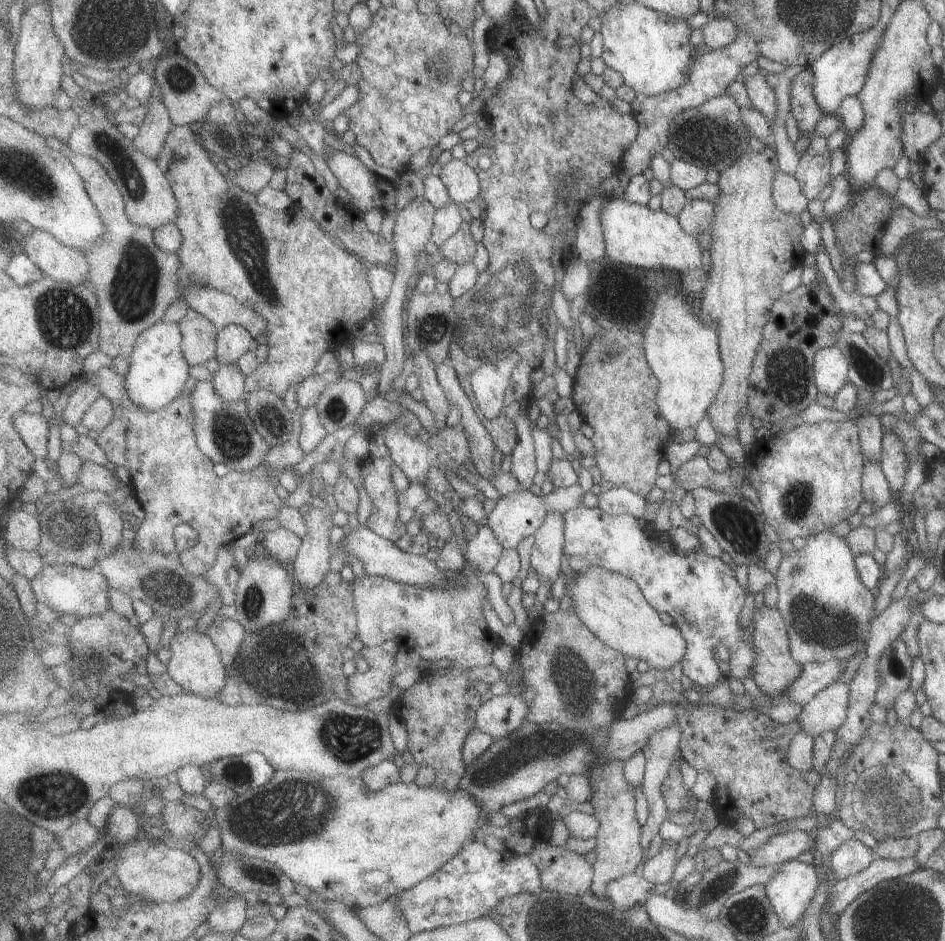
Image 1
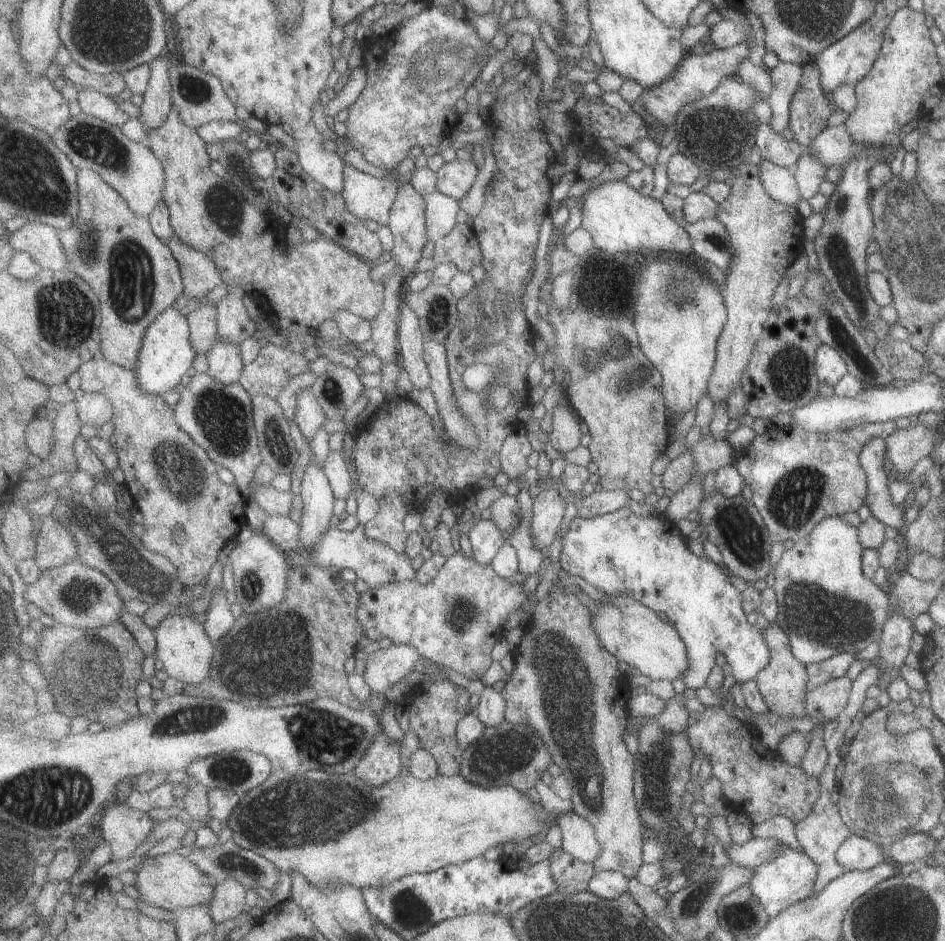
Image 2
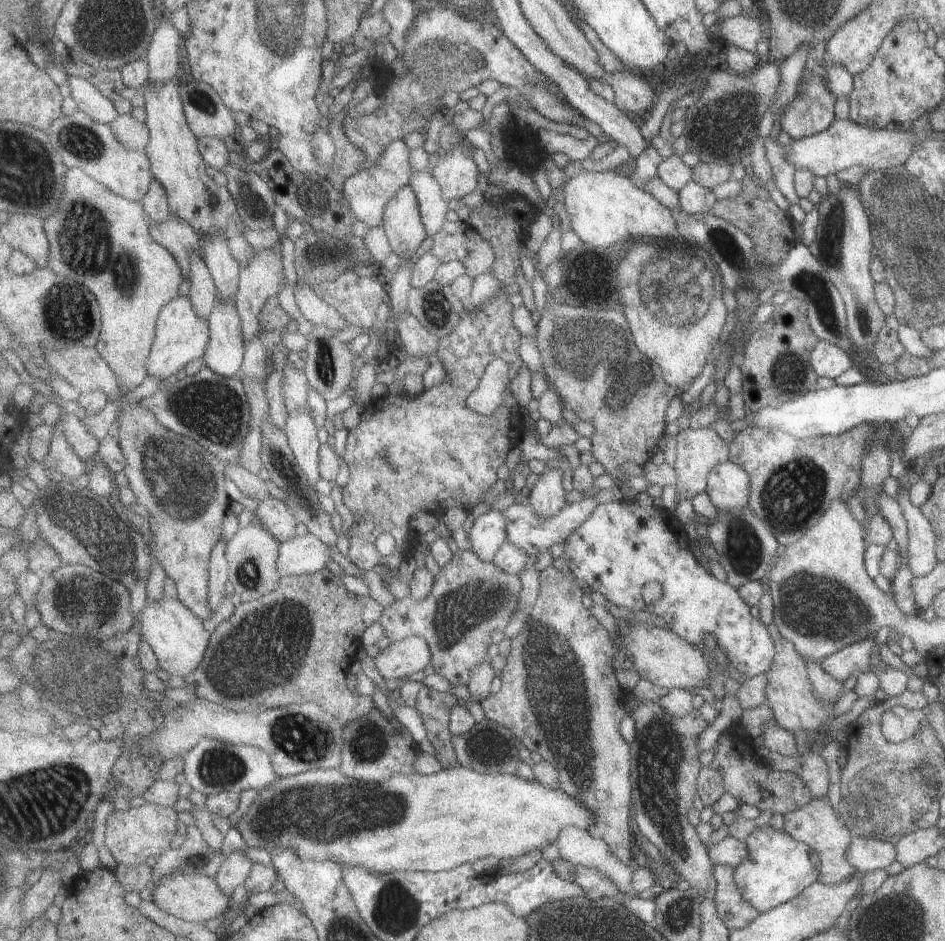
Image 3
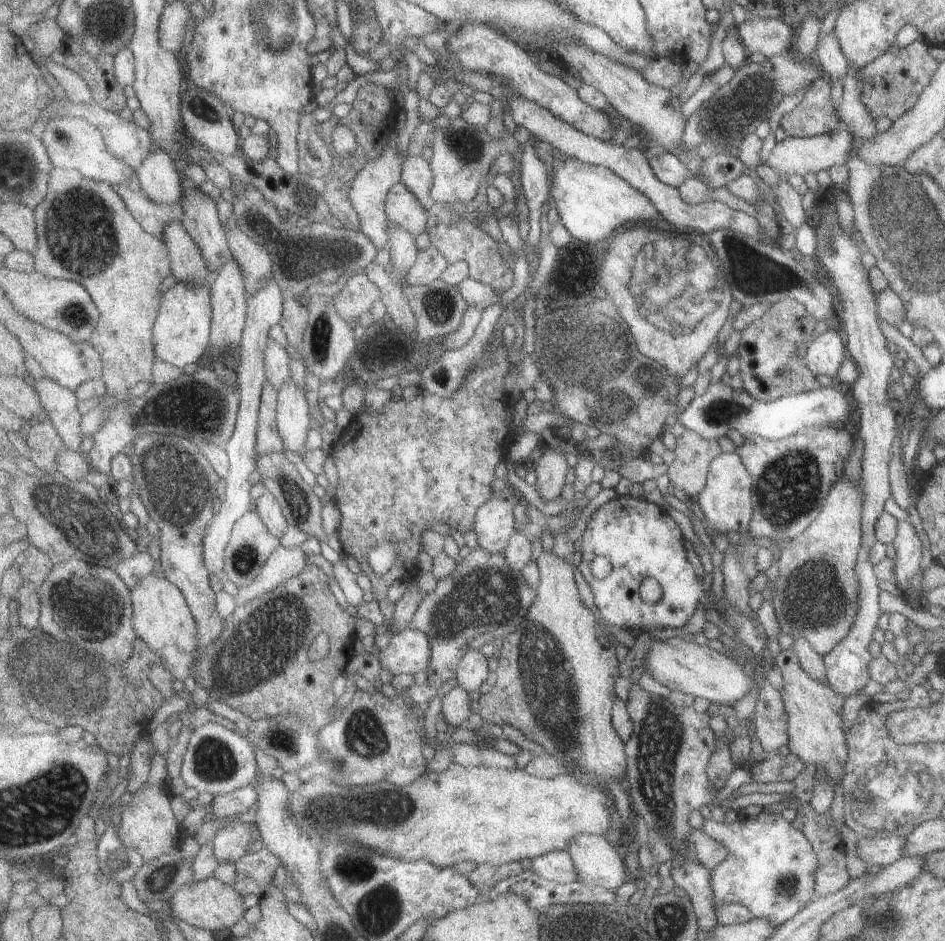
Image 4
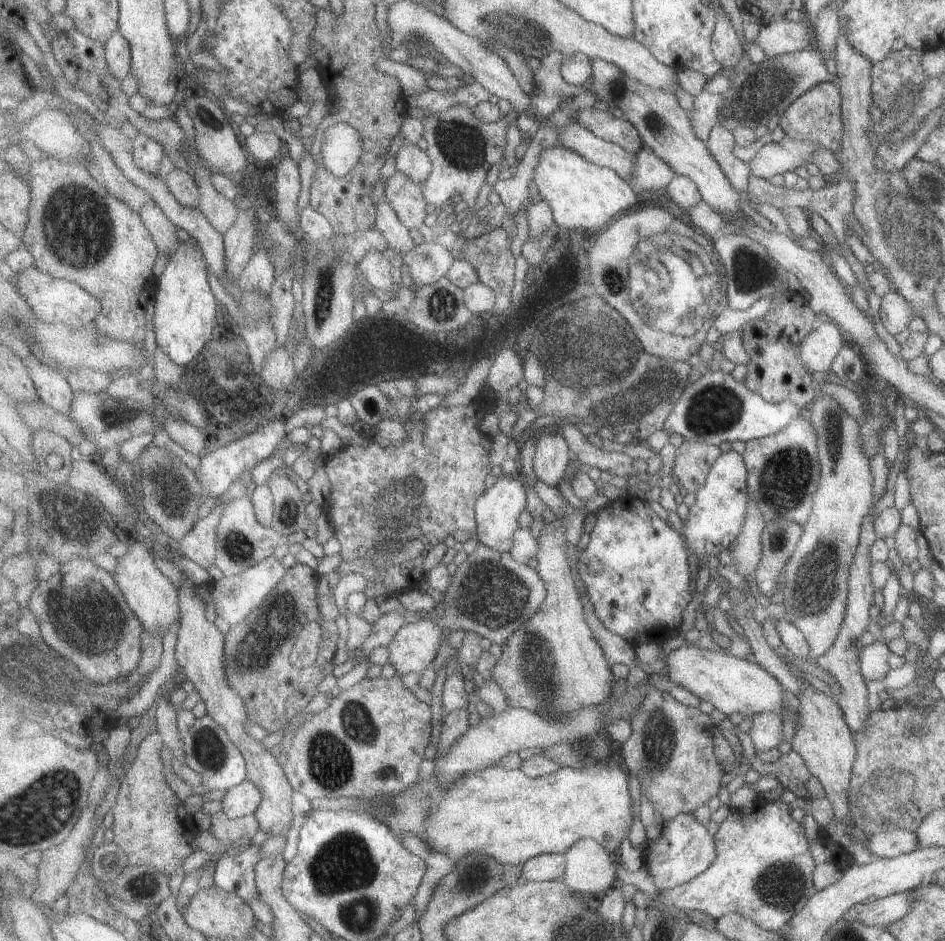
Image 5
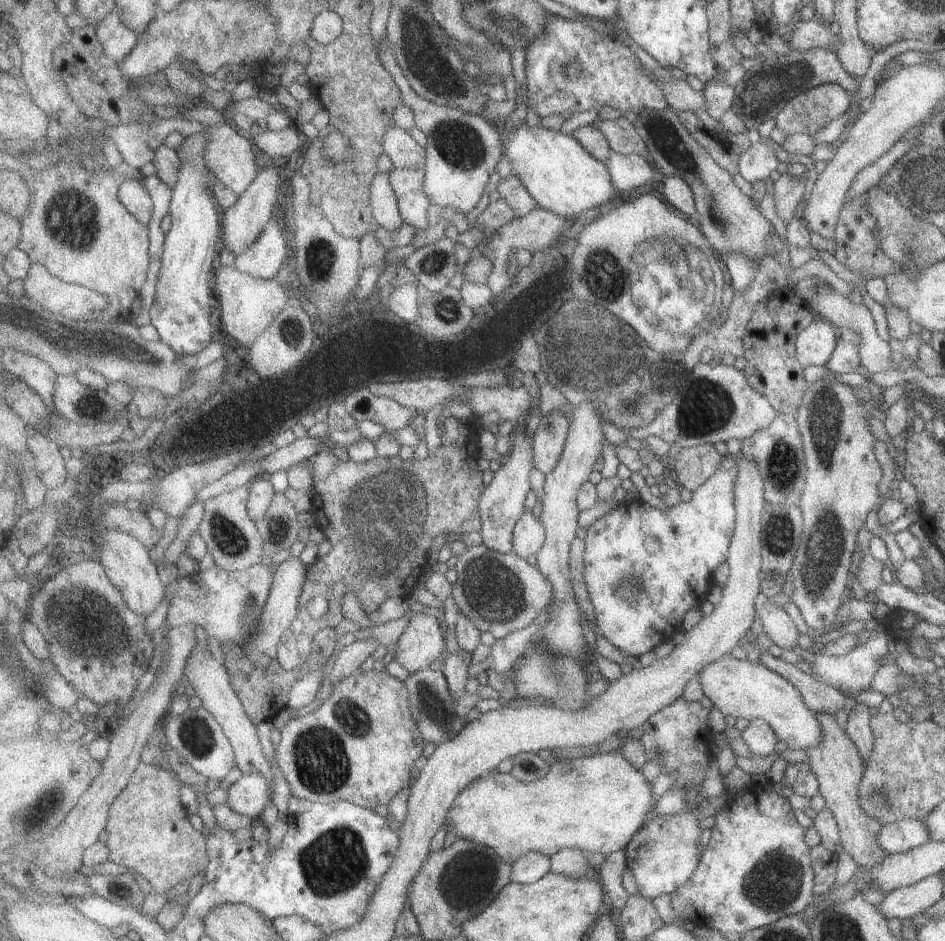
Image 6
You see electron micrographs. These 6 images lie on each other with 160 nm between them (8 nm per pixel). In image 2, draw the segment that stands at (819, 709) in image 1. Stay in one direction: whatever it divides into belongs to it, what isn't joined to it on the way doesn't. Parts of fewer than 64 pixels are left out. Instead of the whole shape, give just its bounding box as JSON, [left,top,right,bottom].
[807,675,852,726]

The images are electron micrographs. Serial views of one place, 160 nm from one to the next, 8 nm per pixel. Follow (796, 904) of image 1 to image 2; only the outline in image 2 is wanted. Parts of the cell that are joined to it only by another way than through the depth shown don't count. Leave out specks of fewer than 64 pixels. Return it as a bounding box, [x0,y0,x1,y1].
[747,844,818,917]

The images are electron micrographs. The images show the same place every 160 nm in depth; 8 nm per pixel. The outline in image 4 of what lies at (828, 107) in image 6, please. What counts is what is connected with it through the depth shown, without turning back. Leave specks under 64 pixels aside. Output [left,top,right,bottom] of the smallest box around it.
[780,76,840,137]

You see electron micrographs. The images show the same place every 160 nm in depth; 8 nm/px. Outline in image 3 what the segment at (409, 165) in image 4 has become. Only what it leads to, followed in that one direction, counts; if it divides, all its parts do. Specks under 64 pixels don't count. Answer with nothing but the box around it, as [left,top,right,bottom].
[410,170,449,238]

